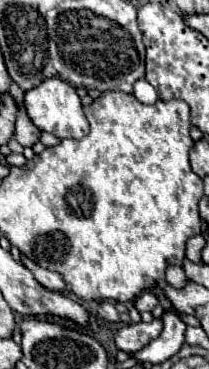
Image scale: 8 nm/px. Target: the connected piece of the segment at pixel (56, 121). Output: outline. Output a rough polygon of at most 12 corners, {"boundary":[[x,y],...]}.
{"boundary":[[44,80],[24,96],[40,130],[62,138],[90,132],[76,88]]}

